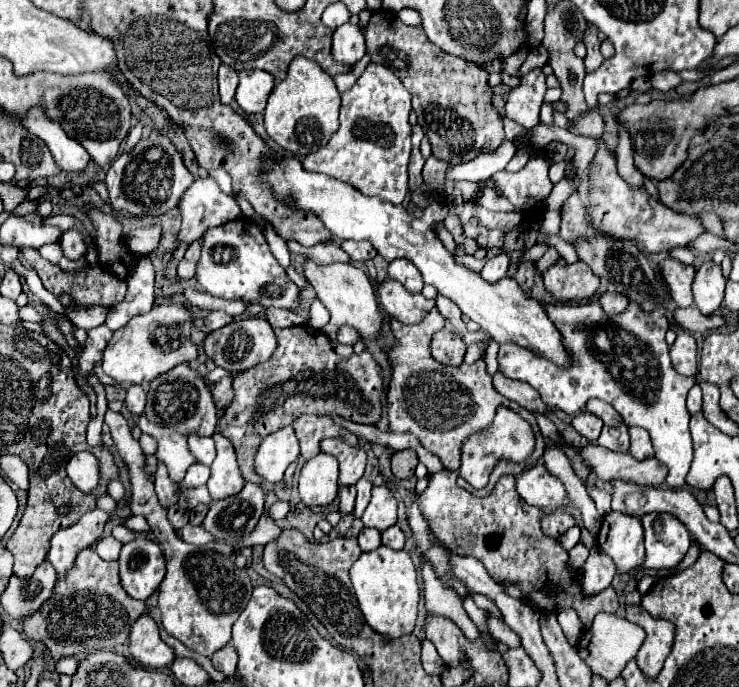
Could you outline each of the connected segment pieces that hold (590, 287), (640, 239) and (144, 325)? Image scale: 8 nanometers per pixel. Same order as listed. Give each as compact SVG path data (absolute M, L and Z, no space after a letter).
M560 259L544 273L546 291L560 303L588 301L598 291L600 279L582 261L566 263Z
M598 139L598 151L592 159L592 165L598 165L598 169L590 169L588 181L578 187L560 209L560 237L566 243L574 245L574 241L578 237L584 237L586 231L596 231L612 239L642 243L646 253L660 253L674 247L684 247L704 231L698 217L674 213L660 201L652 199L646 189L634 189L632 185L628 185L618 175L614 153L608 151L602 139Z
M180 303L154 305L150 313L132 317L128 325L114 331L102 357L102 369L118 385L148 385L156 375L172 369L172 365L196 359L196 347L190 343L190 327L194 317Z

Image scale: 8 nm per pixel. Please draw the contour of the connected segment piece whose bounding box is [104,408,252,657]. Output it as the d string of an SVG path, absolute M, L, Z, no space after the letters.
M107 409L104 423L110 427L110 433L118 453L132 475L132 513L140 513L146 517L154 537L160 541L164 557L166 557L166 577L160 583L158 607L162 613L164 629L182 641L188 649L212 657L216 651L230 643L230 629L238 615L248 605L248 597L252 593L252 583L246 569L238 569L232 559L226 559L212 551L208 545L196 547L192 543L184 543L176 537L172 525L166 519L166 509L156 499L154 483L148 481L148 475L142 471L144 467L144 451L140 449L138 440L134 439L128 421L122 413Z

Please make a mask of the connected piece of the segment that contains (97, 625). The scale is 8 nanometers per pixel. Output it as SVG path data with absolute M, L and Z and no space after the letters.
M92 547L84 549L68 575L56 581L52 597L22 621L28 639L42 641L54 663L64 657L86 657L104 649L120 649L132 623L148 611L146 601L136 601L120 585L118 561L104 561Z

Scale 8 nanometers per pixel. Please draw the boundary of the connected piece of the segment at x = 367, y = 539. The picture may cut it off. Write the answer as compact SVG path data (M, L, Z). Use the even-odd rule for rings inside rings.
M364 527L358 533L358 545L360 545L362 551L374 551L374 549L378 549L380 547L380 531Z

